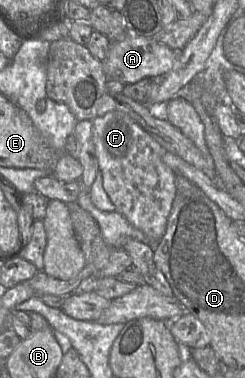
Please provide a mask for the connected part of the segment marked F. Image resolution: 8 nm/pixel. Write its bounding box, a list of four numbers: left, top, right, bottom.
[92,111,177,245]

